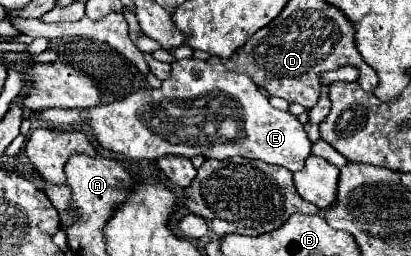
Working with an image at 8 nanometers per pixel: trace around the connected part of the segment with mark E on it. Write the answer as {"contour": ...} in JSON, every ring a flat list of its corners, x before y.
{"contour":[[218,56,210,60,178,60,172,64,170,78,162,80,160,88,154,90,138,90,124,100,116,100,110,104,100,104,96,108,50,108,34,112,38,120,50,122,54,128,70,128,82,126,92,130,94,140,112,152,124,154,132,160,158,160,160,156,182,156,192,158,202,154,204,158,226,160,232,156,244,156,248,160,262,160,268,164,276,164,296,172,304,168,306,158,310,156,312,142,308,140,304,126,298,122,294,114,288,110,274,108,264,94,256,88,256,84,246,74,236,74,224,68]]}

